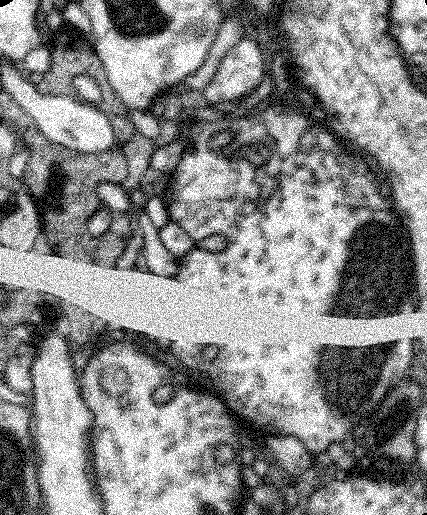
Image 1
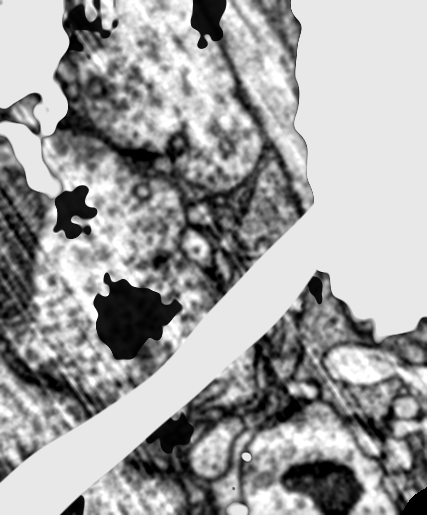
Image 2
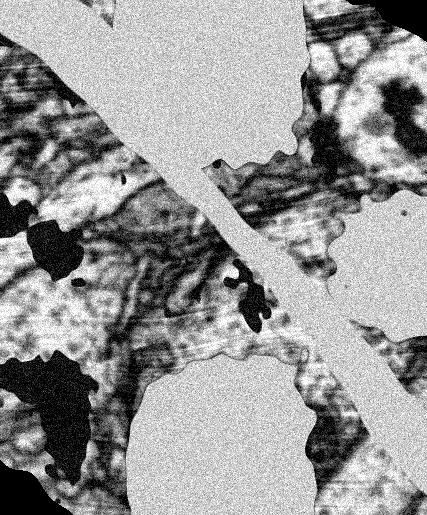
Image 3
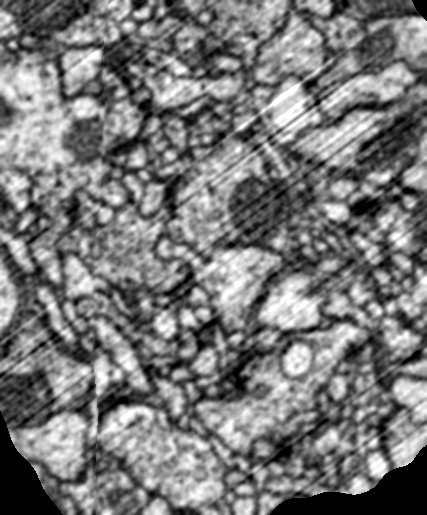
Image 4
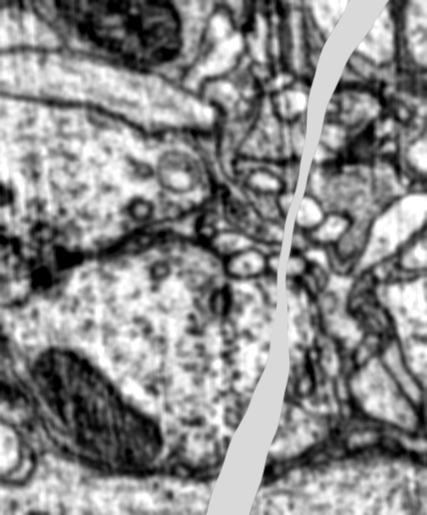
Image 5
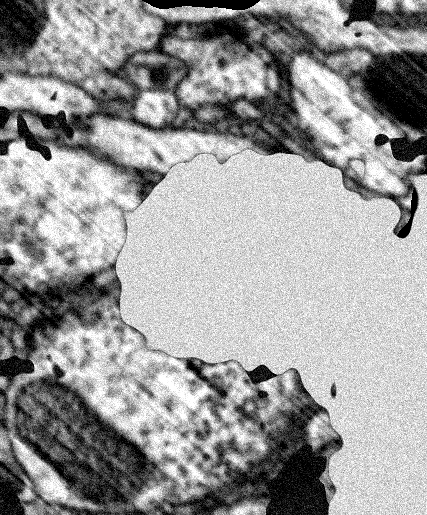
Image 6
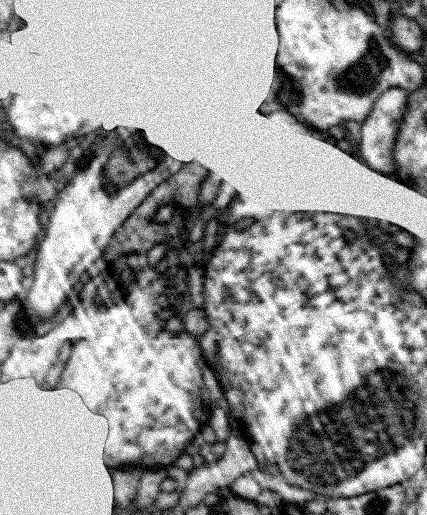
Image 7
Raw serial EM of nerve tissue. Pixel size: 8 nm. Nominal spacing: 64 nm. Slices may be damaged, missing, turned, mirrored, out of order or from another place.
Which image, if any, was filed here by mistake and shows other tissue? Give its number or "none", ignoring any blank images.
4

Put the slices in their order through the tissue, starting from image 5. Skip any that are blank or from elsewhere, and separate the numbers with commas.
5, 1, 2, 3, 6, 7

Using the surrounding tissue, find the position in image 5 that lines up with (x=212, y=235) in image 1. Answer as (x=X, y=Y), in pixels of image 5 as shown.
(x=231, y=302)

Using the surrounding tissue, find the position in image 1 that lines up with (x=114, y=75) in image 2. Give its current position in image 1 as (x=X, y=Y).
(x=202, y=460)

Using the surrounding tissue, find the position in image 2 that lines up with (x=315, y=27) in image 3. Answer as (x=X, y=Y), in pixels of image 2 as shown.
(x=426, y=431)

